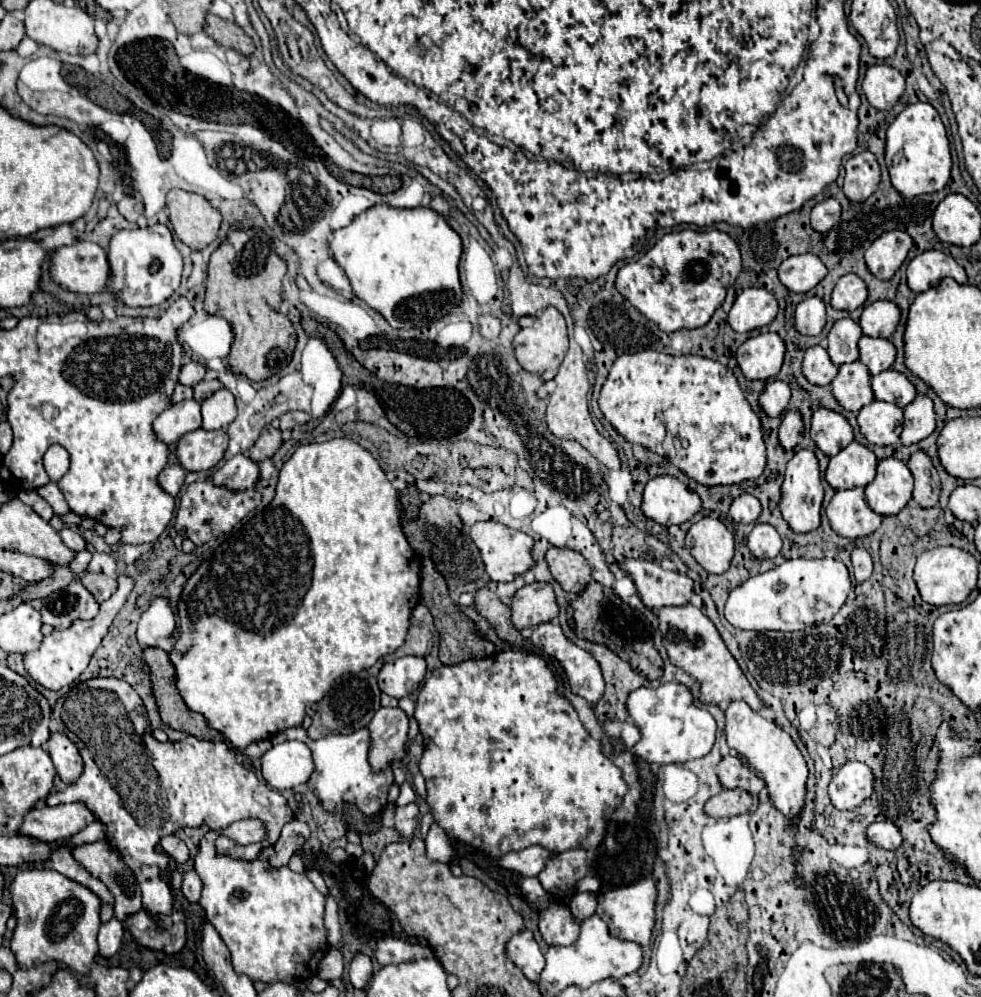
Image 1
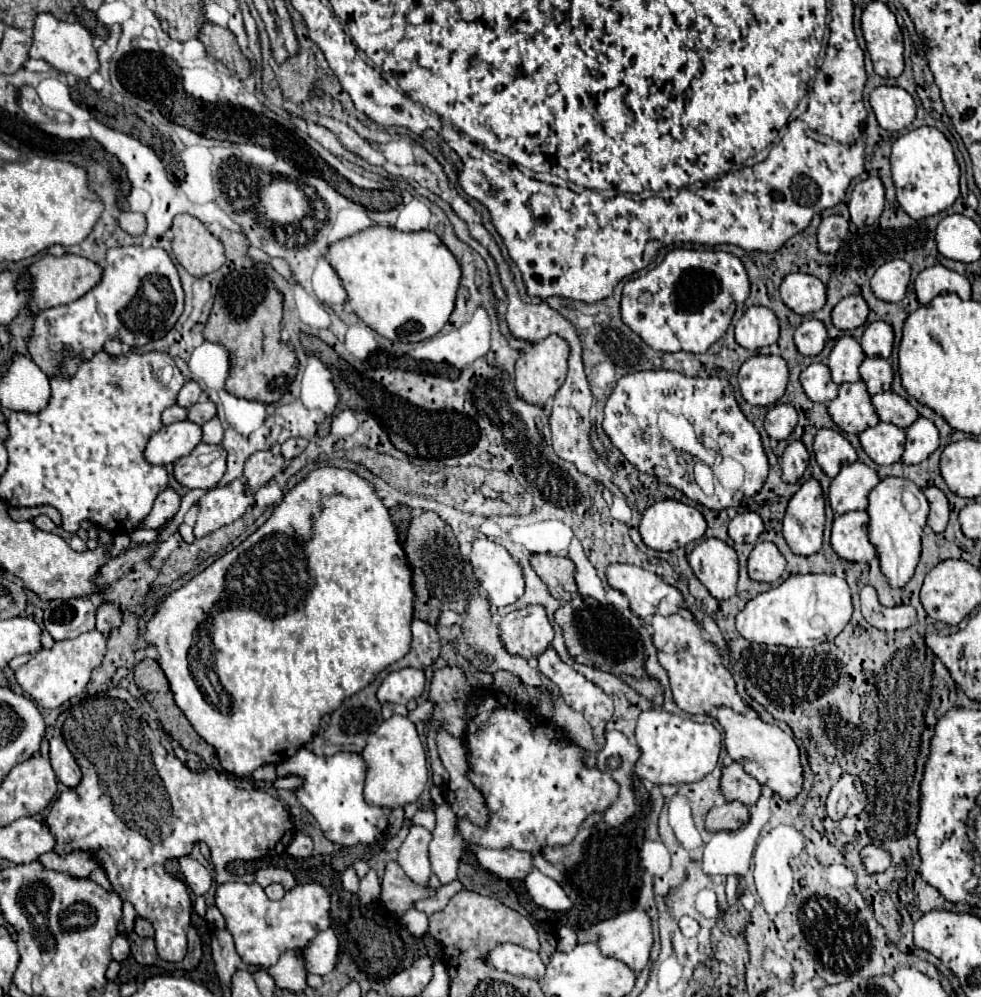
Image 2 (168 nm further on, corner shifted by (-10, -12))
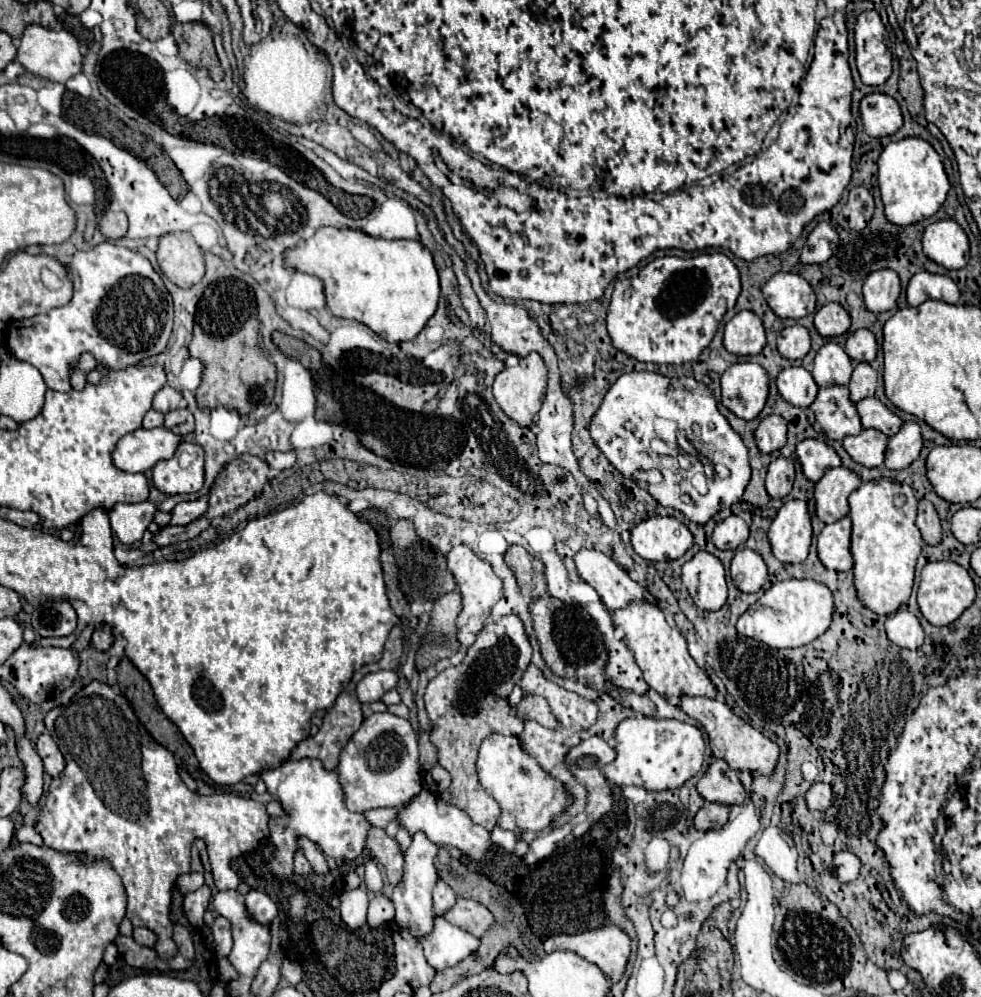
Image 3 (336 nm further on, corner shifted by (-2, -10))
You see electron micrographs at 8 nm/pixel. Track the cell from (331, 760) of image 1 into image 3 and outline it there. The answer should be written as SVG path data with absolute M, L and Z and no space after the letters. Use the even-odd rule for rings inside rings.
M303 758L299 762L287 760L279 768L261 774L267 792L279 800L283 816L271 816L269 820L269 840L273 842L273 858L263 864L263 870L275 878L289 878L293 874L293 856L299 850L297 840L307 838L321 848L323 854L345 862L355 860L363 848L371 824L363 814L345 808L343 790L337 772L327 772L323 764L315 758Z

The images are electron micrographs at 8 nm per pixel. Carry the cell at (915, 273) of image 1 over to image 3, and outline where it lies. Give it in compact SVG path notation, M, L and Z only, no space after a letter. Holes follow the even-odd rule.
M919 272L909 280L907 304L919 306L925 300L943 300L947 304L959 302L959 290L949 276Z

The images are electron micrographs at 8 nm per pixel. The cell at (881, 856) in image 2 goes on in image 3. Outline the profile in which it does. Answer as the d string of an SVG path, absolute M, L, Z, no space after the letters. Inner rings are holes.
M839 852L833 856L829 864L829 872L839 880L839 882L851 882L859 876L859 858L851 852Z

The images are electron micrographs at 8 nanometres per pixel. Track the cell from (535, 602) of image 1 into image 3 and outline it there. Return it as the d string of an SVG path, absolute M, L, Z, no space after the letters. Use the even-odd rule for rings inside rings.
M503 616L499 620L491 620L477 636L475 644L467 650L467 656L463 658L463 662L459 666L451 666L445 668L443 672L439 672L427 686L425 692L425 706L429 712L429 718L435 724L435 730L431 730L431 742L437 746L439 750L439 764L451 774L453 782L449 786L449 800L463 808L471 820L487 830L493 830L493 826L497 824L497 818L501 816L501 808L495 802L495 798L491 794L485 792L485 788L479 784L479 776L477 776L477 754L479 754L479 746L481 742L489 736L489 734L503 734L503 736L519 736L519 732L523 732L523 720L521 718L511 718L509 716L509 694L513 690L513 686L521 680L523 672L527 670L531 662L531 644L525 636L523 624L519 620L519 616Z

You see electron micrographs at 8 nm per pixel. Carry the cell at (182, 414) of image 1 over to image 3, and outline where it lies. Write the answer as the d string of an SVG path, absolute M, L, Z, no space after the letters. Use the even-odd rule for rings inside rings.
M159 426L153 430L135 430L125 434L113 448L113 464L123 472L145 472L151 470L159 460L167 460L175 454L175 448L181 444L181 436L167 432Z

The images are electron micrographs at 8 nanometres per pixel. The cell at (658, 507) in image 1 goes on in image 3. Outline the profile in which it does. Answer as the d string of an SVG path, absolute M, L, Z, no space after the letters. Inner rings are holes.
M651 516L631 530L631 544L647 562L677 560L693 546L693 536L675 518Z

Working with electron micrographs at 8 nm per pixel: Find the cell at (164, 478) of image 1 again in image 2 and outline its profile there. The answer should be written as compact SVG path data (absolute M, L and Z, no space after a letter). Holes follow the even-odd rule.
M165 488L157 496L151 514L143 520L143 528L151 528L151 530L159 528L165 520L169 520L169 518L173 518L177 514L179 504L181 504L181 494L177 490L173 490L173 488Z

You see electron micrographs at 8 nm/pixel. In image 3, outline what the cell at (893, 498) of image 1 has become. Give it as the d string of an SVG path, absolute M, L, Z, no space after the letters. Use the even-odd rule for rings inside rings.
M875 478L861 484L849 496L849 516L853 522L851 554L857 598L871 612L889 616L897 612L903 602L907 602L913 588L915 564L923 544L921 532L915 526L917 498L905 484L899 484L891 478ZM897 494L905 496L905 502L901 506L893 504L893 498Z

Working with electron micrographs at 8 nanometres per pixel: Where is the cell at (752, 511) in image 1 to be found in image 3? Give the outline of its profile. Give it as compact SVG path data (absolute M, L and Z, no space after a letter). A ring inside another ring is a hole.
M729 516L713 530L713 544L719 550L737 550L749 538L749 526L739 516Z

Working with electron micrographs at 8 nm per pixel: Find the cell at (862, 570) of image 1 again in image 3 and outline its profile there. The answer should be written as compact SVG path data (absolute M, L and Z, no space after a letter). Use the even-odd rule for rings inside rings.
M897 610L891 614L885 622L885 628L889 640L901 648L915 650L923 644L923 628L919 620L907 610Z

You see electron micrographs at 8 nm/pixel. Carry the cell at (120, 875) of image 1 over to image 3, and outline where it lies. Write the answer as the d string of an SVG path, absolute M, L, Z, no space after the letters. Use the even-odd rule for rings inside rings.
M135 928L135 930L133 930L133 938L135 938L137 944L149 946L149 948L155 946L155 942L157 942L155 932L151 932L151 930L147 930L147 928Z

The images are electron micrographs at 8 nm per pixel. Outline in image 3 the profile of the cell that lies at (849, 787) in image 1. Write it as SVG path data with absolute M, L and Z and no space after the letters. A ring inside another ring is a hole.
M823 782L811 784L811 788L805 794L805 800L811 810L819 810L819 812L827 810L827 804L831 804L831 786Z

